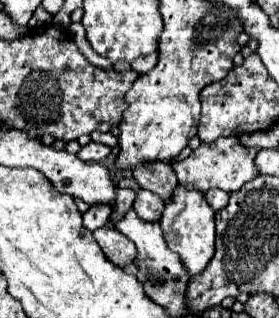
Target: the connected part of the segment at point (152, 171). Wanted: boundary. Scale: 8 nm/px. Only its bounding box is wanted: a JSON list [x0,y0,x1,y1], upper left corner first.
[134,163,178,201]

